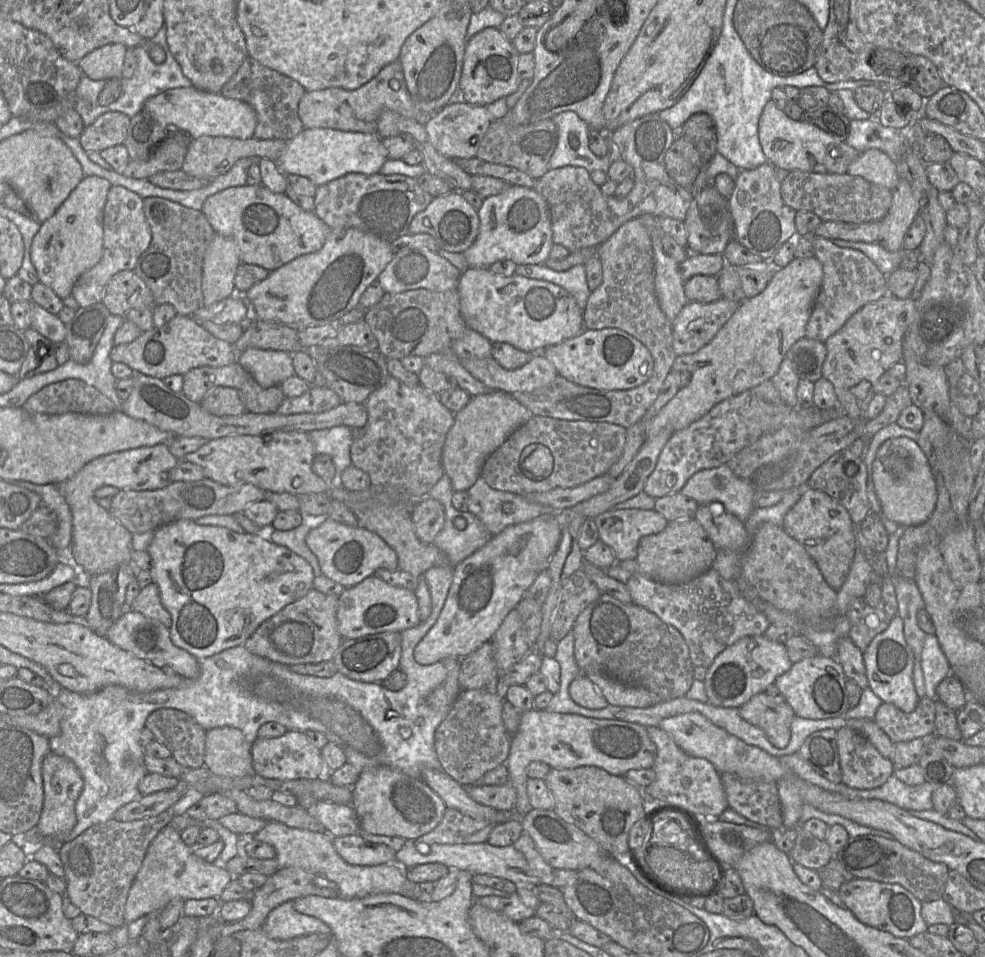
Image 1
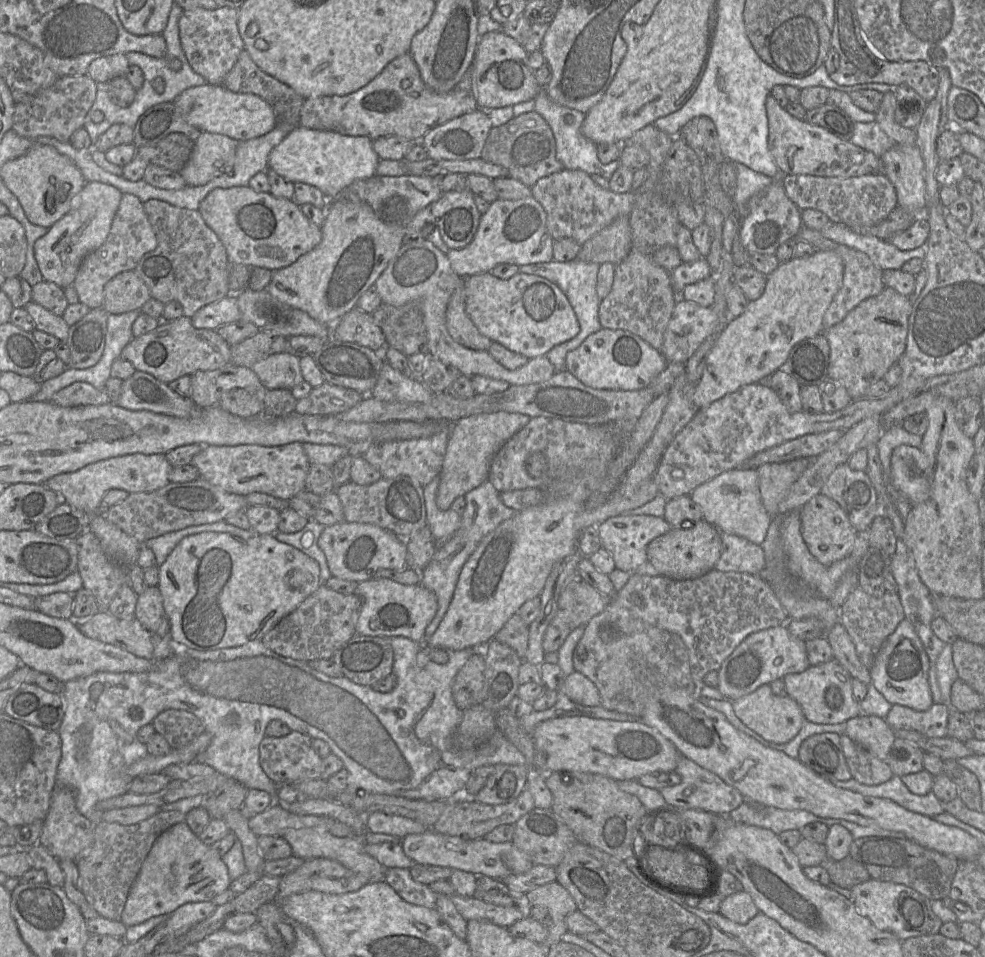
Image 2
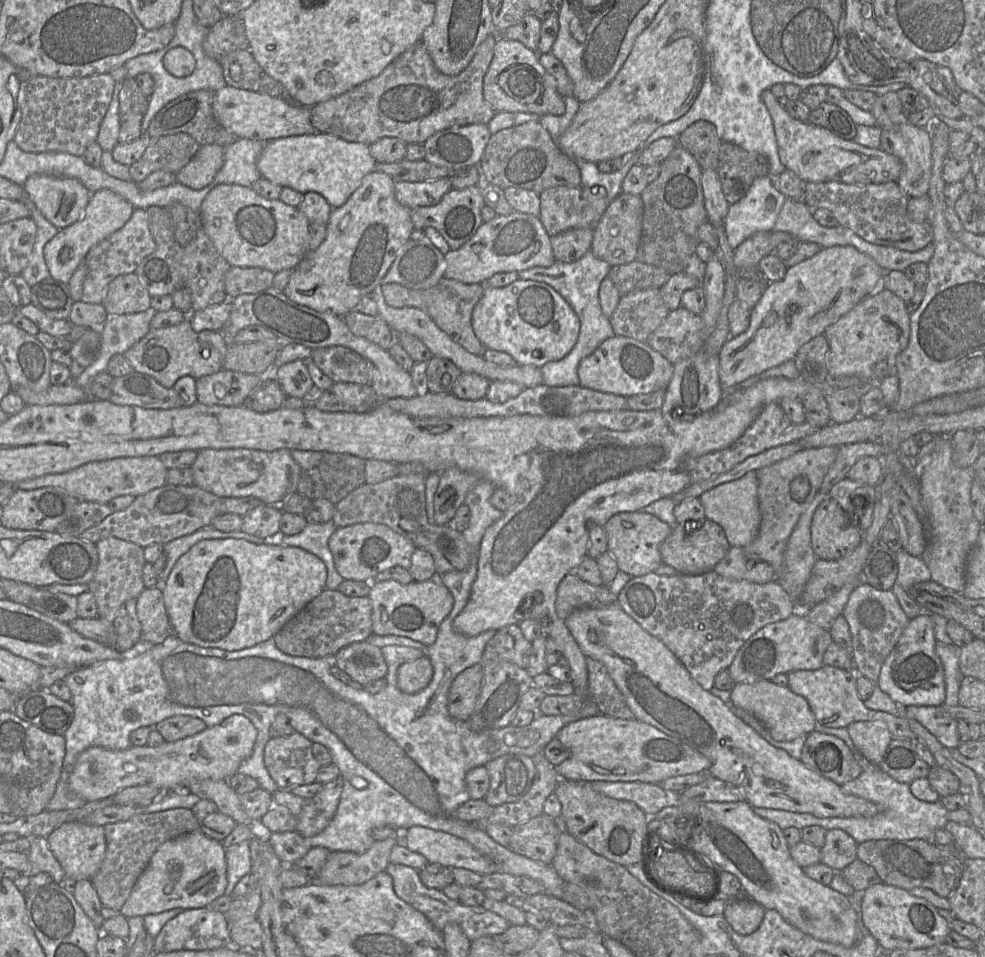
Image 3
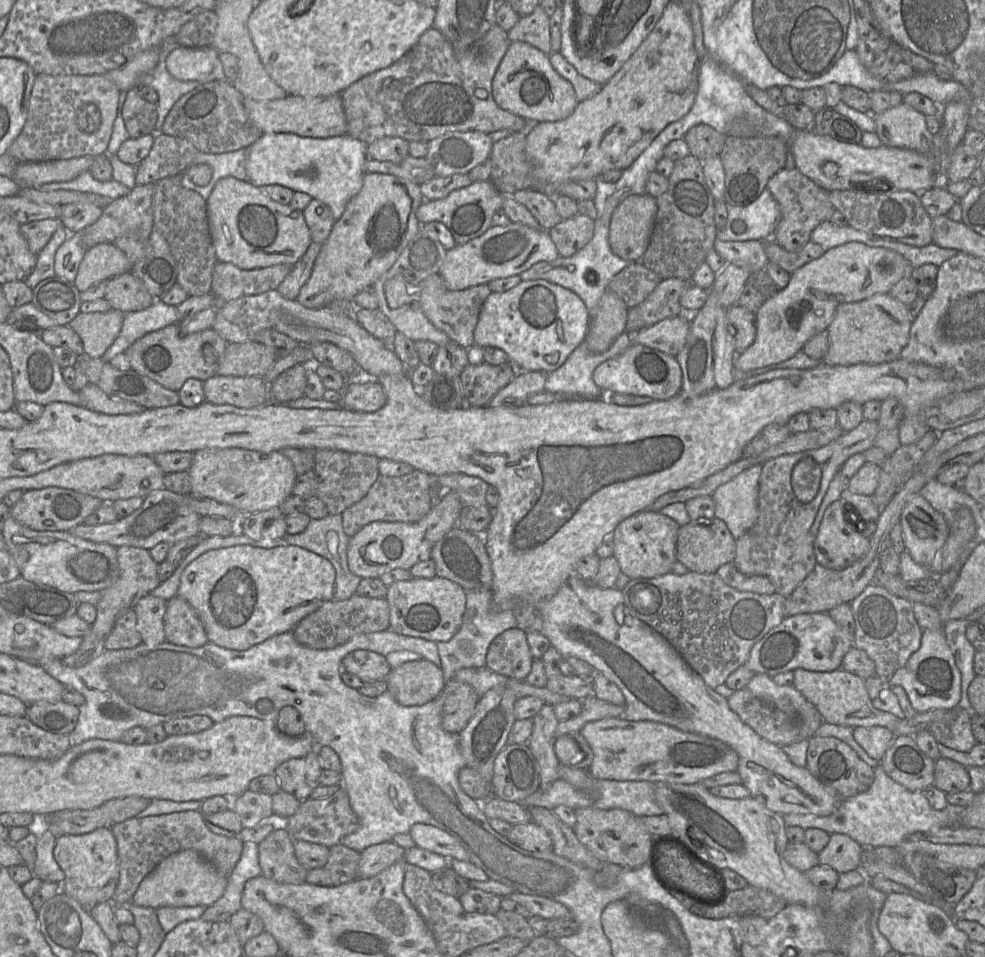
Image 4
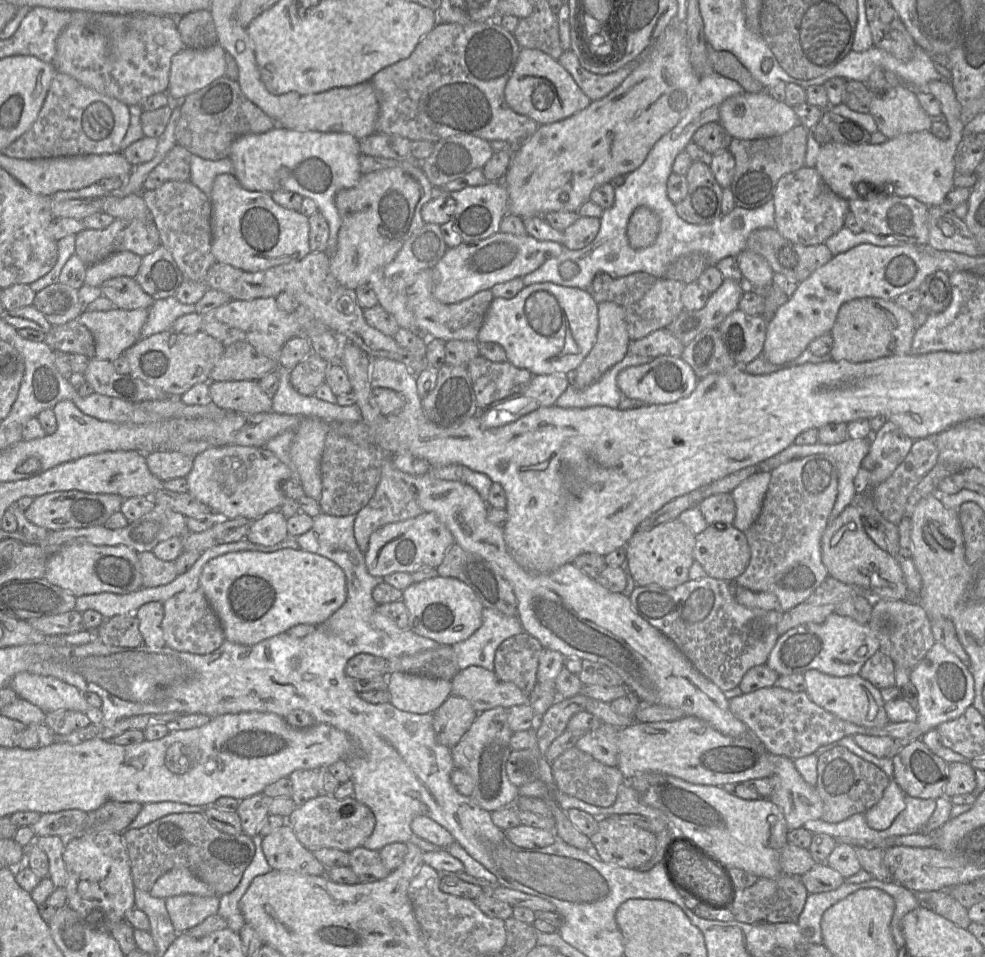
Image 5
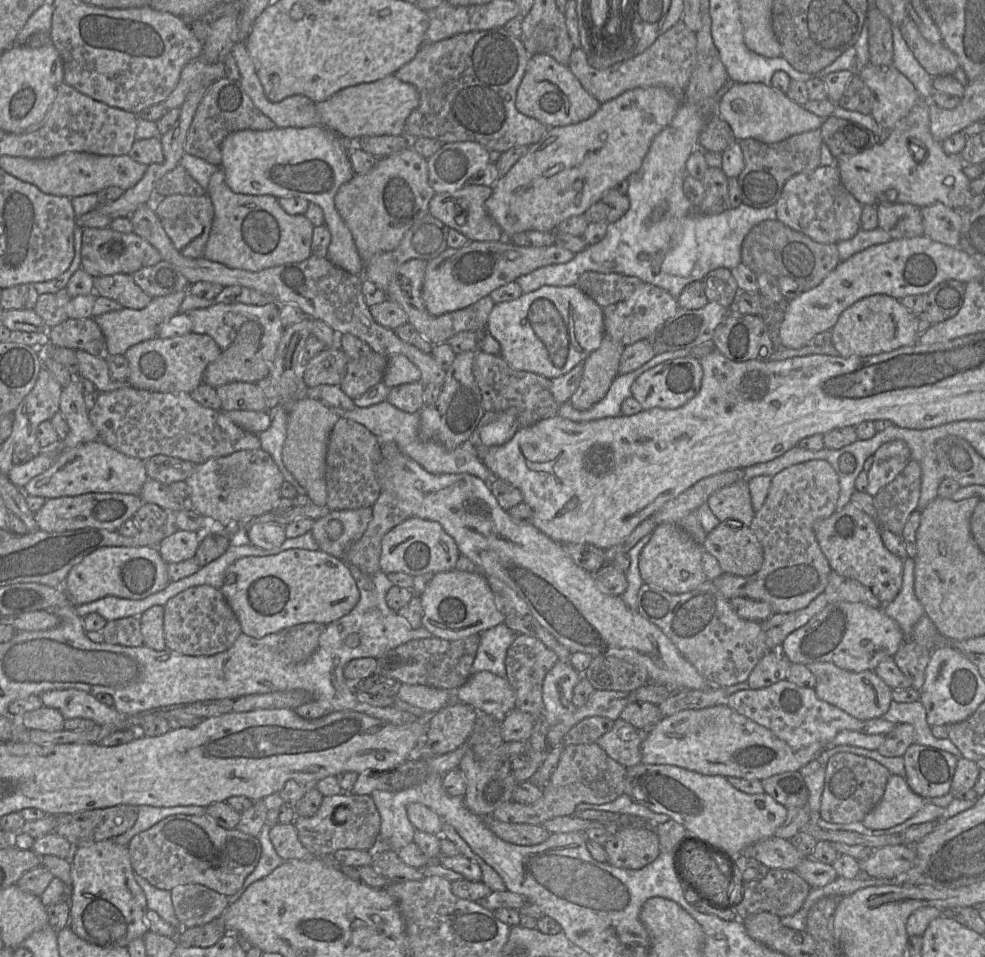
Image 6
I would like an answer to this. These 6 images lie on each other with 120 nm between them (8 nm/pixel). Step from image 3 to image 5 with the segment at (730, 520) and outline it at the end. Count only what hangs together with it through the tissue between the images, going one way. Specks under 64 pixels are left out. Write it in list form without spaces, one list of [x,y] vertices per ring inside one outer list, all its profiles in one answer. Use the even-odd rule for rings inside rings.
[[[758,470],[731,491],[736,508],[733,527],[745,532],[757,520],[770,479],[769,471]]]

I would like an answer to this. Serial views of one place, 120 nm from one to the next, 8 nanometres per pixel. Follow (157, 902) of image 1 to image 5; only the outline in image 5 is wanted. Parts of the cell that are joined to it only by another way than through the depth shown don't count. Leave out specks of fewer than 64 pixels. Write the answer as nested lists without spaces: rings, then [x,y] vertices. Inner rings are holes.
[[[174,868],[162,875],[149,891],[150,895],[158,898],[193,894],[198,896],[213,896],[214,890],[207,883],[197,878],[187,868]]]

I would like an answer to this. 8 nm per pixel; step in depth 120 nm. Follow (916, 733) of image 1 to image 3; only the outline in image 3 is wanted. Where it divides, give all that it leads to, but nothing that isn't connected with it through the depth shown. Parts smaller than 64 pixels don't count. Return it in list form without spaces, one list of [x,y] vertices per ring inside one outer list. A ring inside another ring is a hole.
[[[908,706],[903,708],[902,716],[914,719],[924,726],[935,738],[949,750],[960,745],[957,720],[949,717],[941,706]]]

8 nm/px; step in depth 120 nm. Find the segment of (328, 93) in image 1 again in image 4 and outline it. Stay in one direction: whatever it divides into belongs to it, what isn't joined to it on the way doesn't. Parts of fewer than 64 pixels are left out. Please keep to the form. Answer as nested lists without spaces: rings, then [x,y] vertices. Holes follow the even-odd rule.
[[[496,24],[471,44],[452,44],[432,26],[399,60],[364,76],[339,94],[346,118],[345,135],[368,145],[384,137],[430,142],[448,132],[480,131],[489,134],[503,129],[526,132],[528,121],[500,108],[492,95],[493,77],[510,43],[507,32]]]

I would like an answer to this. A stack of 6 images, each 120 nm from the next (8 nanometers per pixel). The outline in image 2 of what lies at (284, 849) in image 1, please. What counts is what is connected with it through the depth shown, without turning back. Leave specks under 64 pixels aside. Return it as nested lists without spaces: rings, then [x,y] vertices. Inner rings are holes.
[[[325,827],[288,829],[282,837],[289,843],[293,855],[297,857],[305,860],[317,857],[336,860],[353,872],[366,877],[369,881],[384,878],[386,868],[366,853],[365,841],[362,837],[337,837],[329,833]]]

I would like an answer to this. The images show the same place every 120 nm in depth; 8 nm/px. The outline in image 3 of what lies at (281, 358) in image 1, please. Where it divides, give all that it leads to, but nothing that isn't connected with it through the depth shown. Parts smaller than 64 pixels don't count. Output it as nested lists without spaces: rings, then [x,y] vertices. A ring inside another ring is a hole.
[[[295,360],[274,367],[272,376],[278,381],[286,396],[301,398],[314,386],[306,361]]]

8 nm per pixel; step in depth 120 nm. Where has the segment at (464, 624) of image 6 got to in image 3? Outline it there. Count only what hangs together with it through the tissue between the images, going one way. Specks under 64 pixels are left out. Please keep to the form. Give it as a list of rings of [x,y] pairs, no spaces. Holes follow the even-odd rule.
[[[438,575],[427,581],[414,580],[409,584],[392,579],[372,581],[368,597],[372,603],[373,634],[405,636],[426,647],[435,642],[440,624],[454,605],[452,593],[438,580]]]

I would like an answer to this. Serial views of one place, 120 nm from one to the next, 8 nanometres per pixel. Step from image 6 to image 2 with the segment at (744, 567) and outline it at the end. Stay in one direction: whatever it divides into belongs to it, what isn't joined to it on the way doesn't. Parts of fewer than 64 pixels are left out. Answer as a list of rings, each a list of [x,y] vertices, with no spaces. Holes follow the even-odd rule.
[[[702,518],[685,521],[681,527],[672,527],[666,534],[653,539],[647,547],[647,559],[662,576],[690,580],[714,569],[721,552],[721,532]]]

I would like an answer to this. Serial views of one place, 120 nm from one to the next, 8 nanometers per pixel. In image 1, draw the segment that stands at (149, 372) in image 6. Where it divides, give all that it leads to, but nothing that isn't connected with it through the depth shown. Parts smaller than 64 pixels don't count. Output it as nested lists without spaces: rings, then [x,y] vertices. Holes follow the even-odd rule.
[[[179,314],[165,325],[143,332],[133,342],[115,345],[110,357],[113,362],[125,363],[135,373],[162,380],[171,375],[185,375],[194,368],[224,367],[238,361],[233,344],[213,336],[195,317]]]

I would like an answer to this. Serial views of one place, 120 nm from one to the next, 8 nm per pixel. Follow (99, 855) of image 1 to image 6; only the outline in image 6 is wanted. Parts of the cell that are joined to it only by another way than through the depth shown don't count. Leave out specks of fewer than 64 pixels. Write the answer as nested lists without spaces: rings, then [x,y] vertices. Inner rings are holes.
[[[171,815],[136,834],[128,844],[134,872],[152,886],[171,890],[186,884],[201,884],[232,896],[257,866],[261,844],[257,837],[237,828],[227,830],[204,815]]]

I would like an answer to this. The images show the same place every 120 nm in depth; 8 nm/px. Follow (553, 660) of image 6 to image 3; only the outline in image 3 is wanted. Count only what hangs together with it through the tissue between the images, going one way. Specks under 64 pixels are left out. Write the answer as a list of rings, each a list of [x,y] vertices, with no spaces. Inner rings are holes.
[[[511,624],[497,630],[485,646],[483,662],[507,661],[527,668],[532,643],[525,638],[519,624]]]

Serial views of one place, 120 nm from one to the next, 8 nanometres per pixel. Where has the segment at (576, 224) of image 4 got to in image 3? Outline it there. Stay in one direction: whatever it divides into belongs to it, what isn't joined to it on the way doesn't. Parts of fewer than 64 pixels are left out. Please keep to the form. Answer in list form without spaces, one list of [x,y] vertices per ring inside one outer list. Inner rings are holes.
[[[575,228],[550,236],[555,260],[571,263],[580,259],[590,250],[593,233],[593,229]]]

